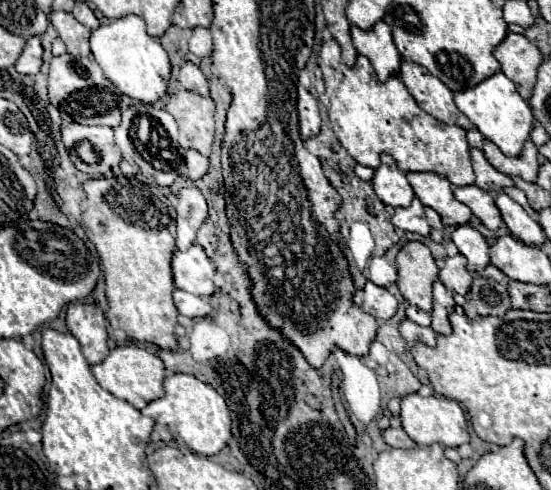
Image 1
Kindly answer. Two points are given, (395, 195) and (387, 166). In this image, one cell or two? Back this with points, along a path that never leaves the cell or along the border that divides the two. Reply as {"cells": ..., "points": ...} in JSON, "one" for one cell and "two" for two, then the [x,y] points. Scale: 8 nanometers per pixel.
{"cells":"one","points":[[394,178]]}

